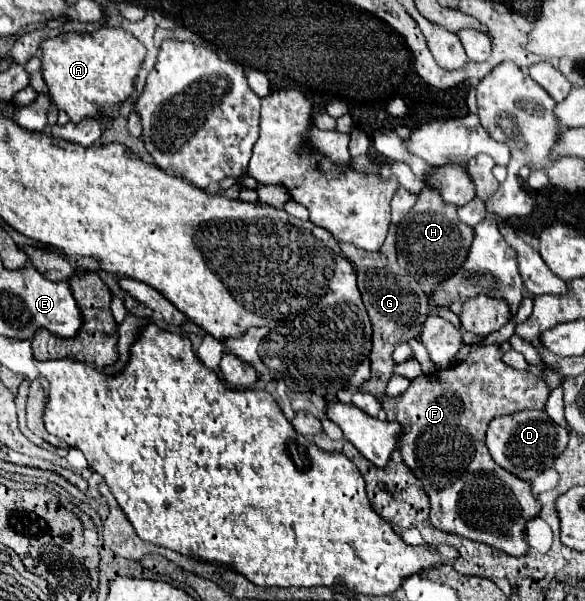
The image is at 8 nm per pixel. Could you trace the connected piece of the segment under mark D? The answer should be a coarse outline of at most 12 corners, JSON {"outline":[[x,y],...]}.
{"outline":[[542,410],[494,418],[496,464],[532,482],[566,450],[568,430]]}

